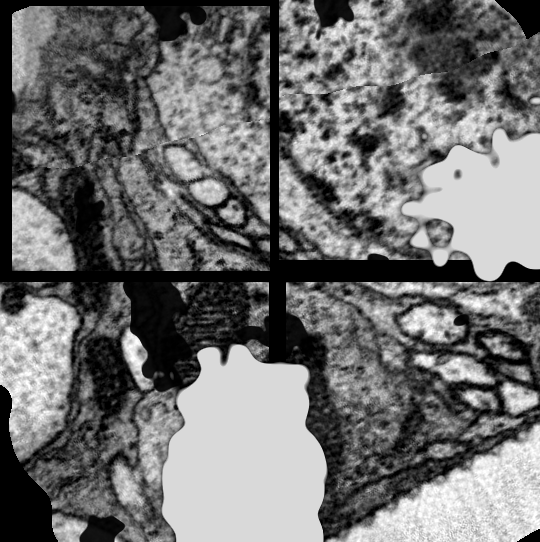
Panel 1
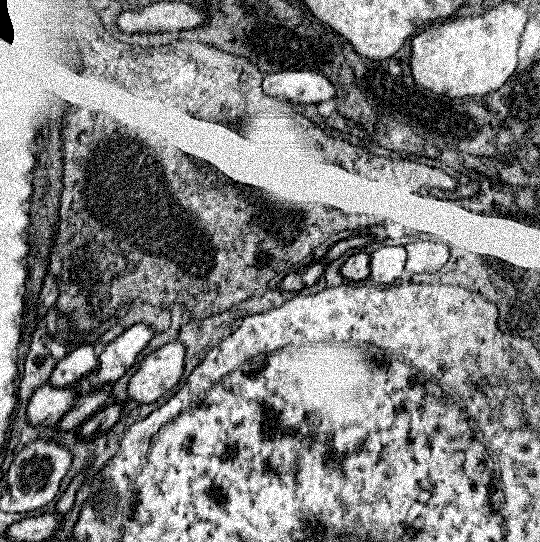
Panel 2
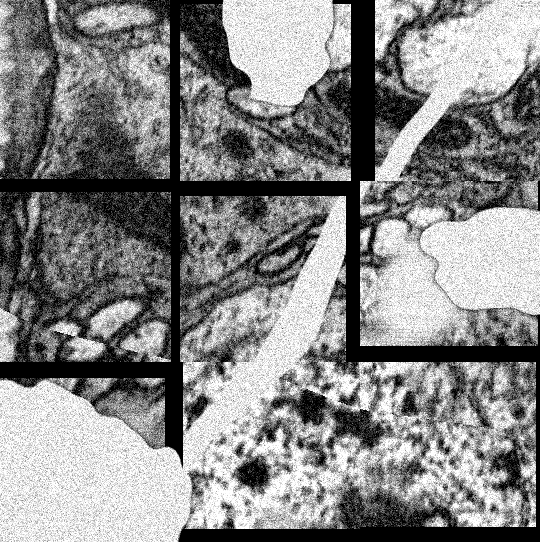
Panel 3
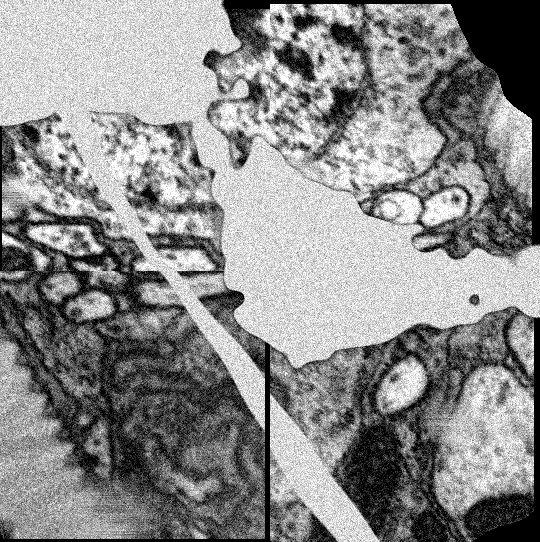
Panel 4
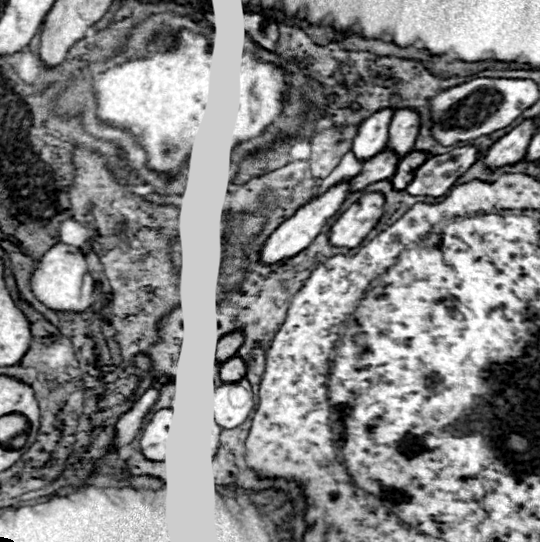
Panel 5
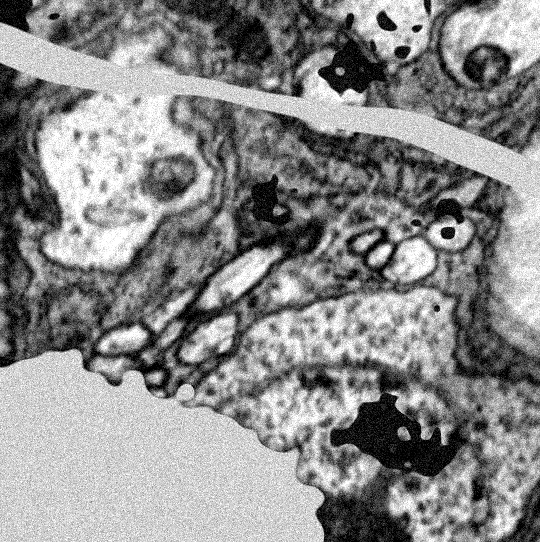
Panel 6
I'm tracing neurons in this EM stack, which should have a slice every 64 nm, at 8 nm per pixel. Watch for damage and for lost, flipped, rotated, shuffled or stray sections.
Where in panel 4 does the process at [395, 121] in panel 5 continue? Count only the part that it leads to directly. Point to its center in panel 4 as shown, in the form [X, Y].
[57, 287]

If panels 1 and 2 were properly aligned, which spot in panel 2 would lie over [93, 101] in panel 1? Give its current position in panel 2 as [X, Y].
[522, 212]

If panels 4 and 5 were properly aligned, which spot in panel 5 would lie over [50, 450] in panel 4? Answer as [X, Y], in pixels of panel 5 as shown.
[301, 0]

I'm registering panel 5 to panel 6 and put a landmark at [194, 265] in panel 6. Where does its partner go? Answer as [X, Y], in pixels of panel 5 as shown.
[286, 197]

